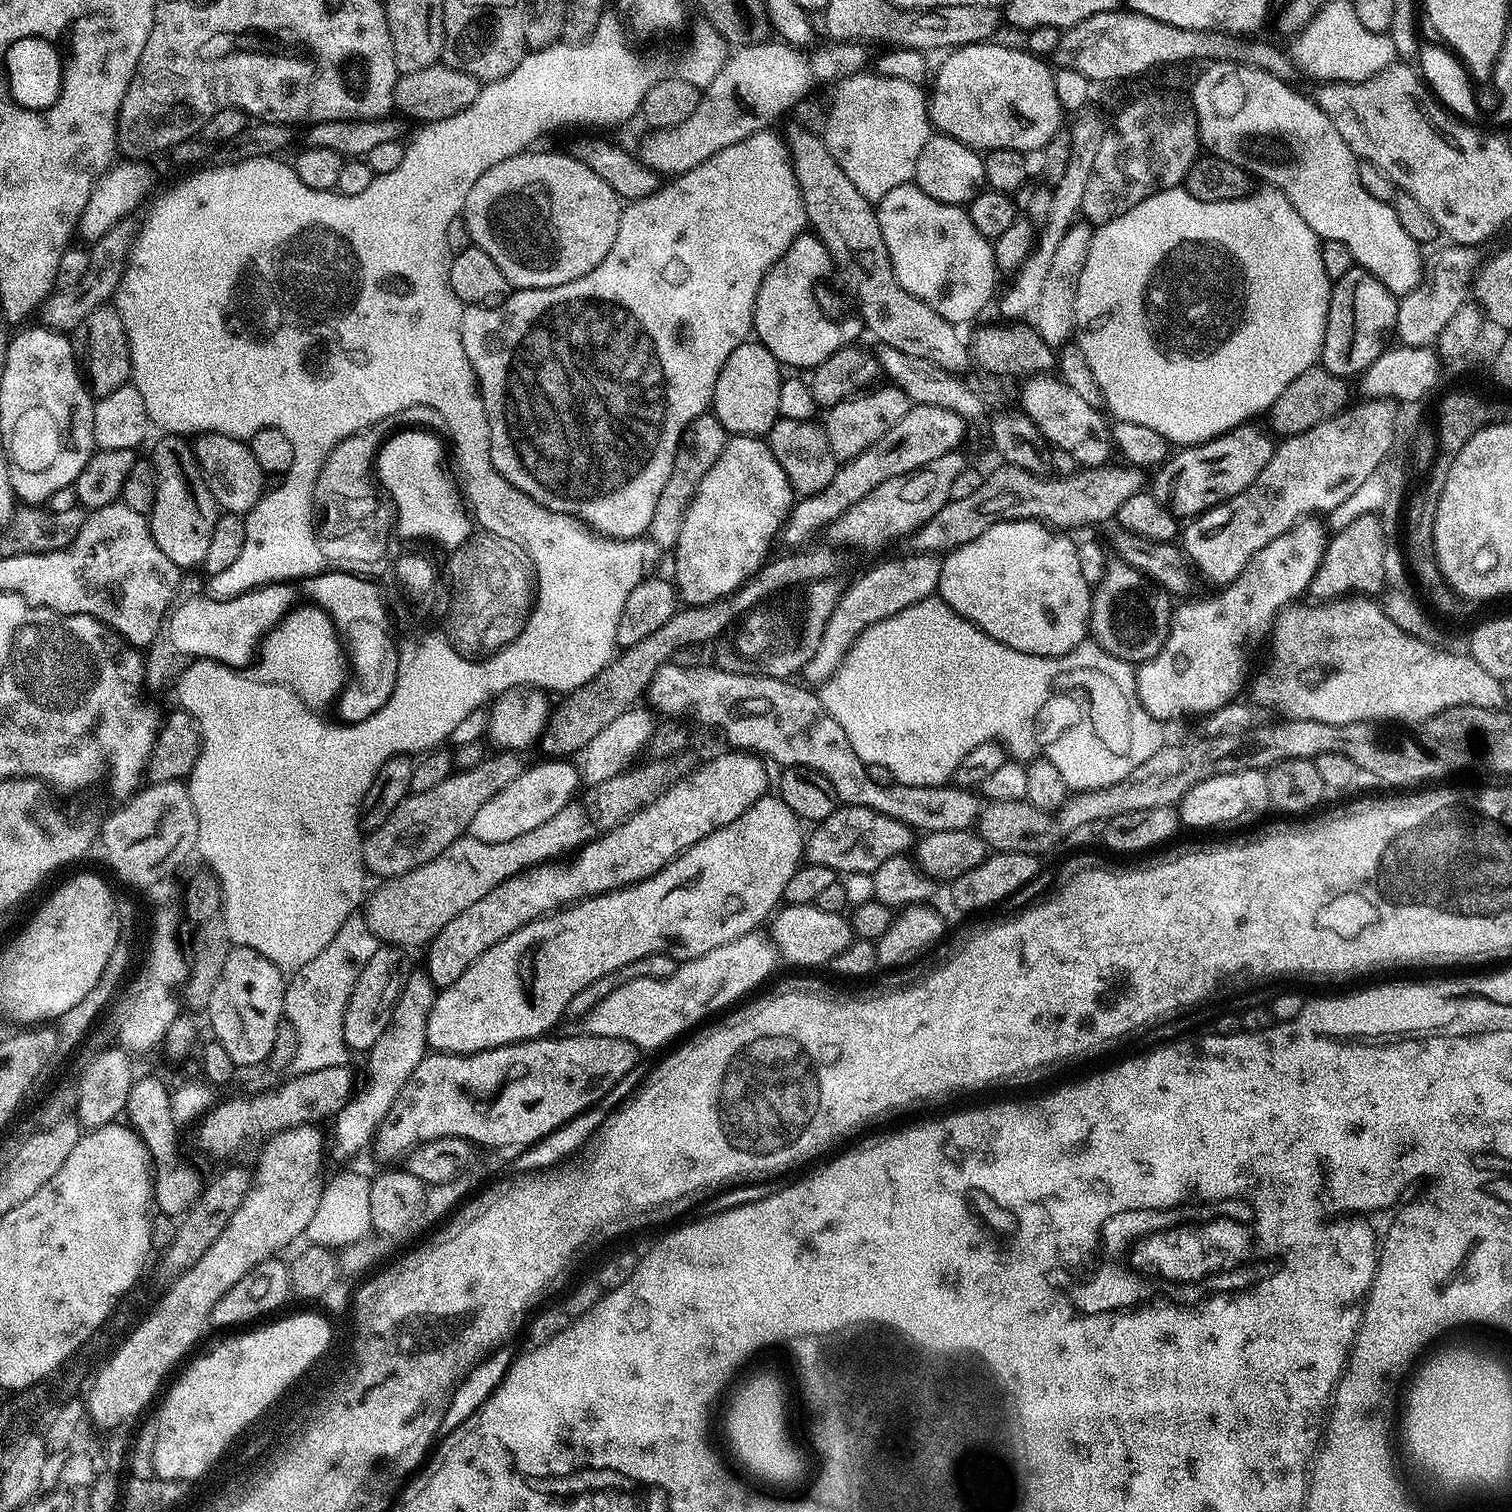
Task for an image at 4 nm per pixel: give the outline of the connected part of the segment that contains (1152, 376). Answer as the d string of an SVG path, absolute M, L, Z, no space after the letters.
M1264 186L1261 192L1255 192L1240 200L1202 202L1185 192L1183 187L1174 187L1153 193L1121 217L1099 225L1093 231L1074 305L1075 343L1082 354L1086 354L1086 362L1090 362L1094 378L1098 378L1107 411L1112 411L1116 420L1138 422L1138 426L1150 426L1150 430L1158 430L1158 434L1162 434L1169 445L1204 444L1215 436L1222 436L1225 432L1241 427L1259 412L1260 415L1267 413L1278 394L1282 394L1282 390L1286 390L1286 386L1290 386L1298 374L1317 367L1320 359L1333 285L1322 266L1322 241L1314 234L1314 230L1310 230L1310 226L1306 226L1306 222L1302 222L1298 210L1290 206L1281 192L1271 186Z

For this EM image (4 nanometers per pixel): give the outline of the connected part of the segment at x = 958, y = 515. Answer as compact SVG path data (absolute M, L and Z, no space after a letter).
M1127 462L1119 463L1098 464L1094 468L1081 467L1072 476L1060 476L1053 478L1054 480L1040 480L1044 478L1041 478L1037 473L1027 472L1013 464L1001 463L1000 468L994 469L992 473L989 471L985 475L982 486L978 486L978 490L974 490L974 494L970 494L966 498L949 500L944 504L942 510L938 510L938 514L934 514L934 518L930 518L930 522L926 522L917 532L912 533L910 543L913 544L913 549L916 552L947 554L953 548L978 538L978 534L982 534L988 529L990 518L993 521L1039 520L1047 522L1057 530L1072 530L1068 528L1080 528L1083 524L1104 524L1107 520L1109 522L1115 521L1121 506L1129 498L1134 498L1134 494L1145 491L1146 488L1146 480L1144 484L1145 469L1134 468Z

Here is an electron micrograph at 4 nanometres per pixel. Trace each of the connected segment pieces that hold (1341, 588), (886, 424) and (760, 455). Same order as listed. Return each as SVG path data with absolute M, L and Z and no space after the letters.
M1376 514L1354 518L1354 522L1350 522L1350 526L1339 529L1333 535L1336 537L1333 540L1331 537L1327 541L1322 562L1318 566L1314 578L1308 583L1308 592L1316 595L1313 597L1325 601L1343 598L1349 594L1380 594L1385 591L1384 563L1388 560L1388 544L1384 541L1384 524L1379 520L1380 518Z
M877 387L875 390L857 394L850 400L838 402L823 413L822 427L830 442L830 450L834 450L836 461L847 462L858 458L862 450L874 446L874 442L878 442L878 438L882 438L886 430L898 426L898 422L902 422L902 418L906 418L908 411L913 408L912 401L906 398L906 394L900 388L887 387Z
M732 436L696 488L674 549L674 583L685 605L709 604L731 596L769 559L772 539L781 535L794 493L782 466L763 439Z

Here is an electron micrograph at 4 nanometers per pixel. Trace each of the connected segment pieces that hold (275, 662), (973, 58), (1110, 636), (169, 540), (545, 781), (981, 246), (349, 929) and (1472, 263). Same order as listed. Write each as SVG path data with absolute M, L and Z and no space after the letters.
M317 606L298 608L264 636L258 650L257 677L267 687L288 692L300 708L309 708L339 695L346 680L346 662L337 629L327 613Z
M985 42L982 44L961 44L959 48L949 51L948 56L940 64L940 69L935 69L934 79L930 84L930 99L928 102L928 114L932 122L932 127L937 133L952 136L958 142L965 144L967 148L977 150L987 150L989 148L1009 148L1010 150L1018 150L1025 154L1039 153L1050 142L1050 138L1054 138L1056 133L1061 131L1062 118L1064 111L1058 102L1058 94L1054 90L1054 78L1052 77L1053 69L1047 68L1045 61L1041 57L1033 56L1031 52L1020 48L1007 48L1004 44L996 44L997 42Z
M1119 558L1113 561L1092 588L1092 609L1088 619L1090 636L1099 648L1114 654L1114 658L1139 666L1162 650L1172 624L1174 600L1137 568L1131 568Z
M164 434L152 448L150 459L156 471L156 497L150 513L152 537L158 542L158 550L170 558L182 570L203 565L206 558L206 546L210 546L210 537L214 535L214 522L218 515L218 505L210 486L200 468L200 460L196 457L196 449L185 437L179 434Z
M564 758L545 761L545 764L536 764L533 768L525 767L510 786L498 790L490 802L485 802L478 814L474 814L467 835L482 842L510 842L522 834L530 834L530 830L554 818L554 814L558 814L558 810L562 810L562 806L566 806L577 793L575 790L581 785L580 770L575 763Z
M913 182L894 186L875 210L894 274L914 298L957 326L974 319L992 295L994 300L998 273L993 241L978 234L961 205L938 202Z
M353 914L346 918L320 954L291 973L284 989L284 1016L298 1033L298 1054L290 1069L292 1076L349 1063L350 1049L342 1034L346 1006L350 1002L354 982L358 982L358 974L362 974L366 962L374 958L374 950L380 947L380 941L370 926L366 926L363 915Z
M1451 242L1445 243L1445 248L1437 247L1435 250L1437 252L1432 252L1429 254L1427 253L1426 259L1424 260L1424 272L1420 276L1420 285L1414 290L1410 290L1406 293L1406 295L1399 297L1398 300L1398 314L1396 315L1396 327L1394 329L1395 335L1398 338L1400 344L1408 344L1412 348L1426 348L1432 345L1435 345L1437 341L1440 339L1440 335L1442 334L1442 330L1446 330L1446 322L1450 322L1450 318L1454 318L1454 313L1461 308L1462 305L1469 303L1470 300L1470 289L1473 287L1474 284L1474 277L1481 267L1482 259L1480 260L1480 256L1475 247L1471 244L1453 244Z

